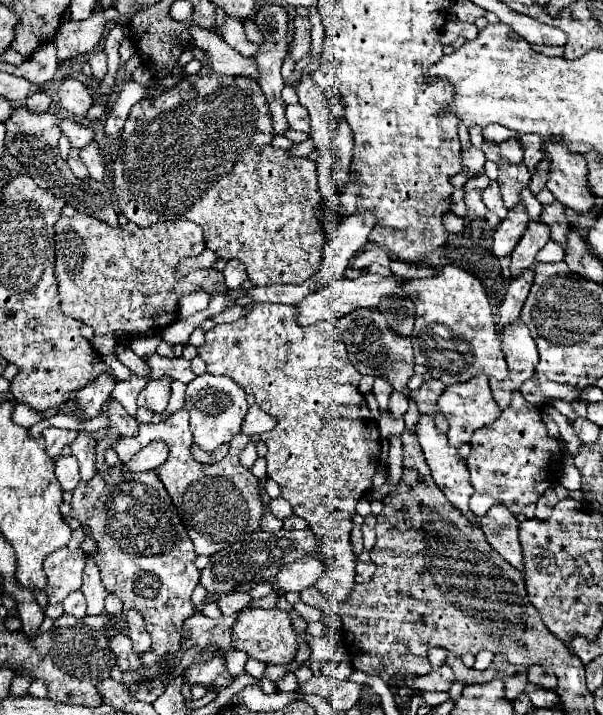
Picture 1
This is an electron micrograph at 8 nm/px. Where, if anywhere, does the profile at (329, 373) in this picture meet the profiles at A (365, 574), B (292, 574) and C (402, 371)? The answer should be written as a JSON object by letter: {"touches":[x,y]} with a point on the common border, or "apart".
{"A":{"touches":[355,571]},"B":{"touches":[322,574]},"C":{"touches":[346,350]}}

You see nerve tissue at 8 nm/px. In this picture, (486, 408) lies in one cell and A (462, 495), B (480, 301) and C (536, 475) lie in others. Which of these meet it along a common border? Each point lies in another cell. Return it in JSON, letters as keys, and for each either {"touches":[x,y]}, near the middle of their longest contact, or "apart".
{"A":{"touches":[448,442]},"B":{"touches":[469,379]},"C":{"touches":[484,426]}}

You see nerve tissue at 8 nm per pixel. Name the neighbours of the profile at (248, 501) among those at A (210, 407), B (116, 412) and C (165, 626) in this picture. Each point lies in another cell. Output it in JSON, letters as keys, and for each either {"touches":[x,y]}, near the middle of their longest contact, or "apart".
{"A":{"touches":[189,425]},"B":{"touches":[127,436]},"C":{"touches":[176,512]}}

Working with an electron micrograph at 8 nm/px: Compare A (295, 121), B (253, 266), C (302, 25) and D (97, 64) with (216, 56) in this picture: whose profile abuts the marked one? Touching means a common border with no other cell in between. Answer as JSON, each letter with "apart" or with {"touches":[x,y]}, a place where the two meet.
{"A":"apart","B":{"touches":[235,75]},"C":"apart","D":"apart"}

